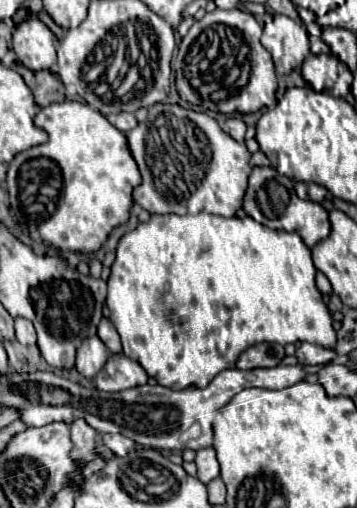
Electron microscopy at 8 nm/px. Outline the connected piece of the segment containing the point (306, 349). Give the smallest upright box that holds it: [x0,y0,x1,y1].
[295,342,337,366]

